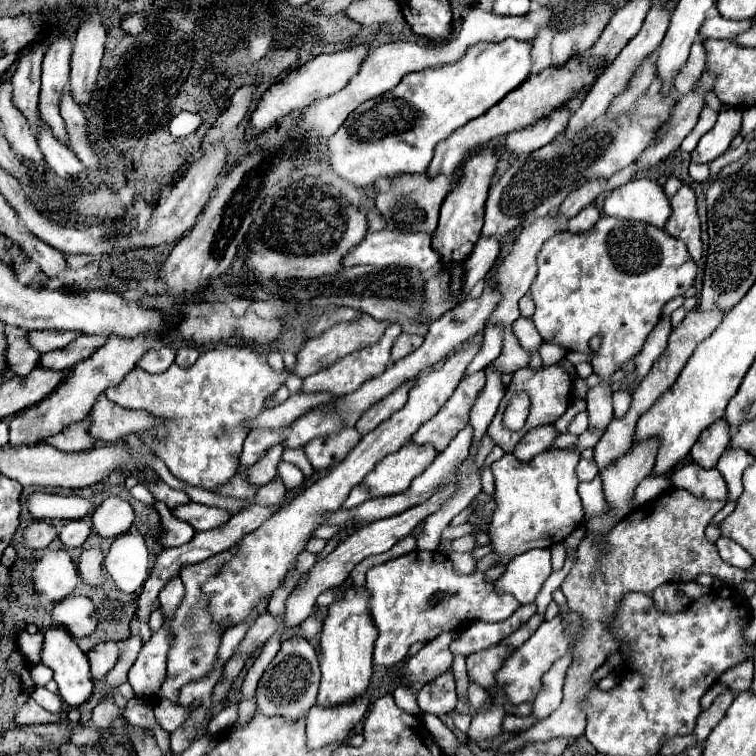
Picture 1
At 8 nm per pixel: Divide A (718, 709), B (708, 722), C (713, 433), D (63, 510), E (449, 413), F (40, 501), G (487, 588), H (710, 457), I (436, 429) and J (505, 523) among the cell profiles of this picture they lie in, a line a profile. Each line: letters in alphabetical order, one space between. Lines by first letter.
A B
C H
D F
E I
G
J

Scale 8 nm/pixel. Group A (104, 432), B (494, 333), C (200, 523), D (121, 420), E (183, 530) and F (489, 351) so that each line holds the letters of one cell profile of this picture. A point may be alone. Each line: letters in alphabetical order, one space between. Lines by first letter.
A D
B F
C
E

